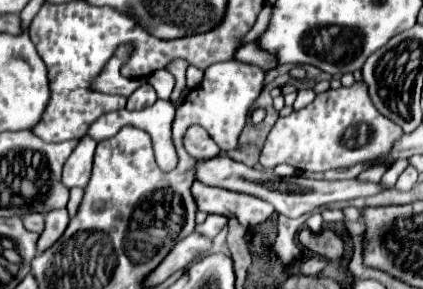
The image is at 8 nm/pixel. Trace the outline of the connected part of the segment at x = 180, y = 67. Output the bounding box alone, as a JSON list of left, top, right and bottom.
[166,59,188,95]

